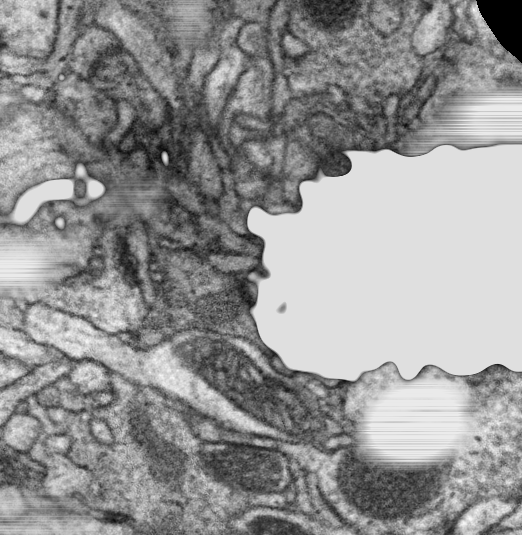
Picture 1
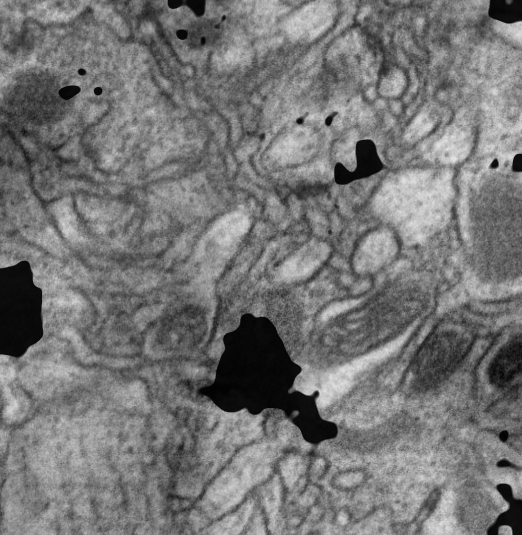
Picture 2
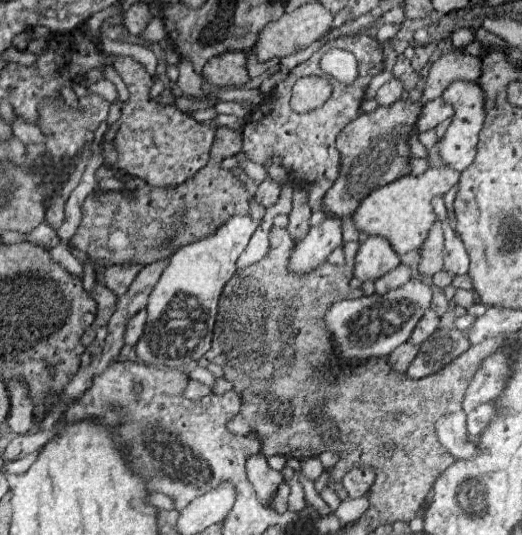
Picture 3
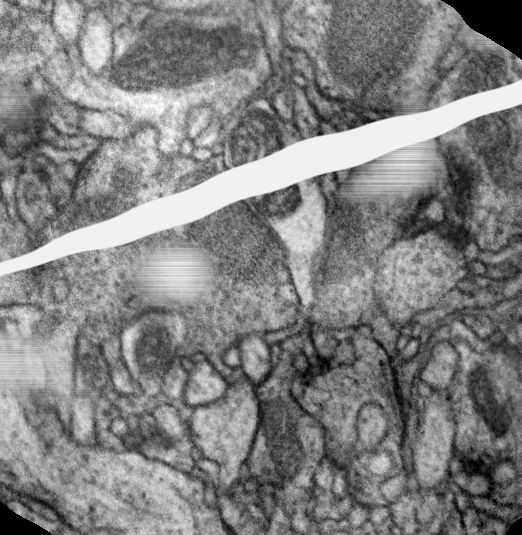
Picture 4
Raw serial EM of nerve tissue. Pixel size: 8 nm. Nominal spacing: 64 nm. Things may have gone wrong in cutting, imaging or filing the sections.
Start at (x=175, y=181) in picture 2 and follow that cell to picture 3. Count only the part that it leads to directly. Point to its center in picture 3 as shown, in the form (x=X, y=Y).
(x=138, y=226)

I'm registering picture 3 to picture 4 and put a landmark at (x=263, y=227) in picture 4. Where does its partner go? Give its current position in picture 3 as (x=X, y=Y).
(x=218, y=306)

